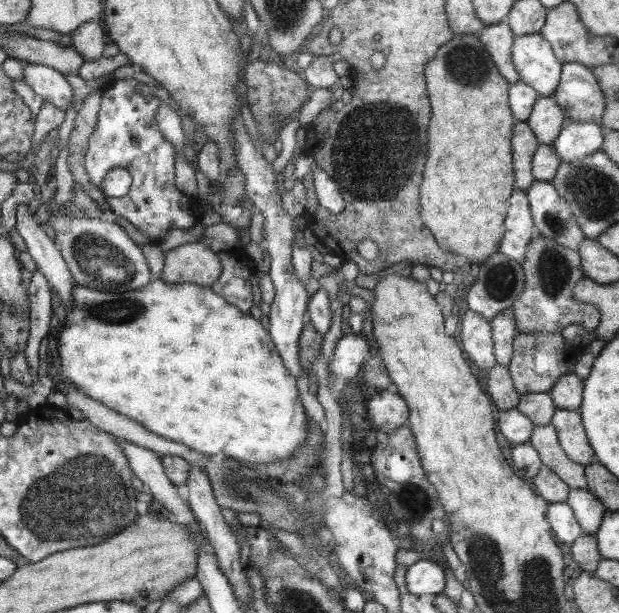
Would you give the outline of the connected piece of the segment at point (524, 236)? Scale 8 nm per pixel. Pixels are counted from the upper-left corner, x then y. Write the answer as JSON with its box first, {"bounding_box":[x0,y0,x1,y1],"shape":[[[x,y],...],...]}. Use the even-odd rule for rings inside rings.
{"bounding_box":[499,190,536,264],"shape":[[[521,190],[514,192],[510,198],[509,208],[510,211],[505,220],[506,234],[503,235],[499,252],[523,264],[528,247],[536,235],[527,192]]]}

